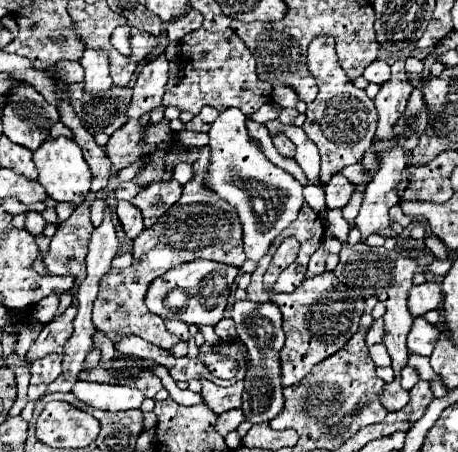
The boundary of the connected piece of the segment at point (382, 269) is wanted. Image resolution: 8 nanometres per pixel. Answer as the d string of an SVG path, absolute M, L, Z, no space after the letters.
M357 243L353 247L343 245L341 249L341 261L335 267L335 275L347 283L359 297L367 299L367 297L377 297L379 301L385 303L387 311L383 315L385 321L385 337L383 337L383 345L387 347L389 355L391 355L391 367L395 369L395 381L387 383L383 389L383 405L387 411L399 411L401 407L407 405L409 401L409 391L405 391L399 385L399 371L407 365L407 357L409 357L409 349L407 349L407 333L411 329L413 323L413 315L407 309L407 291L413 285L413 275L419 271L419 263L415 257L409 255L409 251L401 249L399 245L395 249L385 249L385 247L363 247L363 243Z

